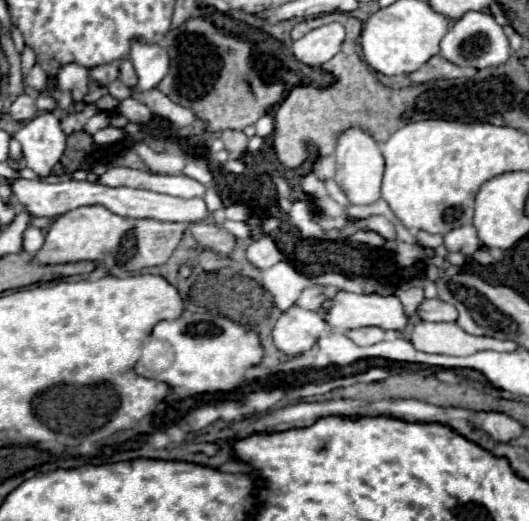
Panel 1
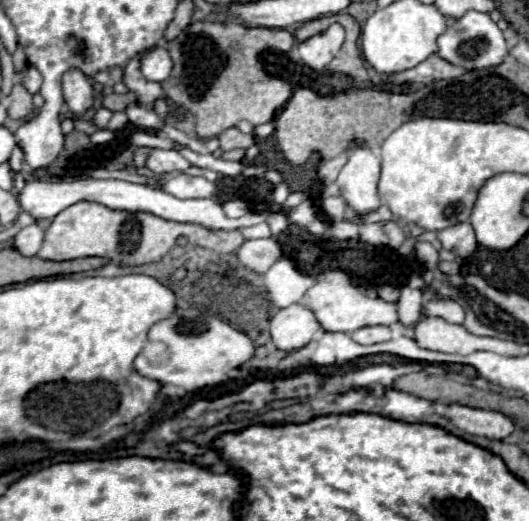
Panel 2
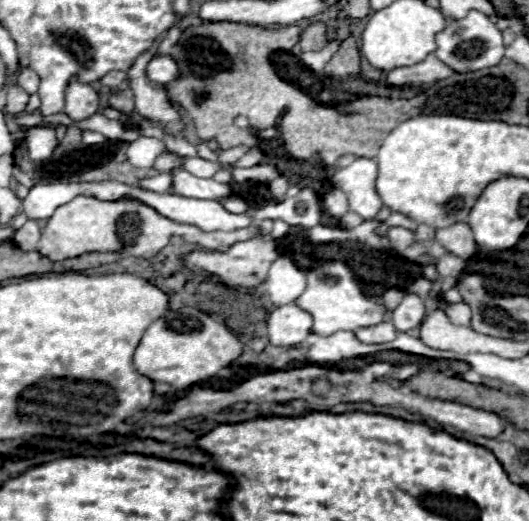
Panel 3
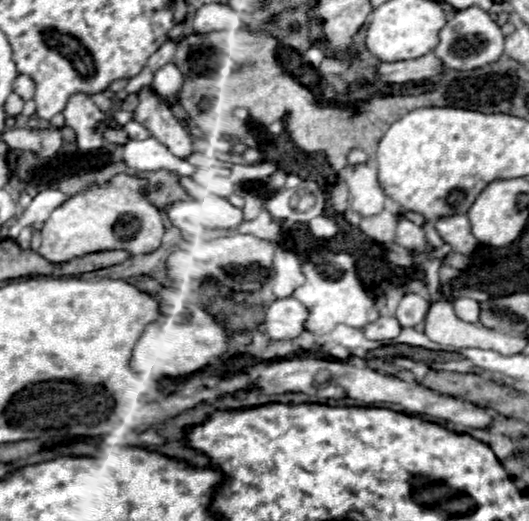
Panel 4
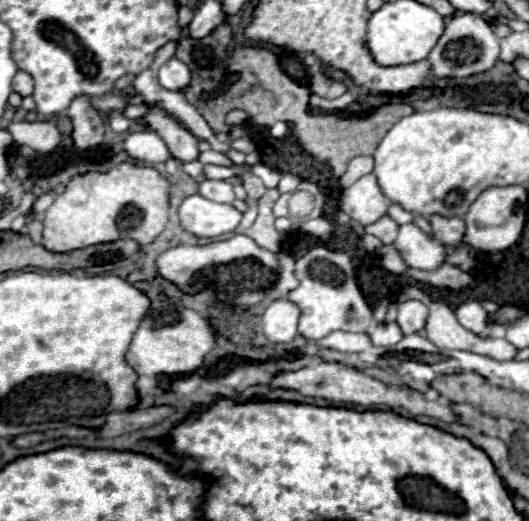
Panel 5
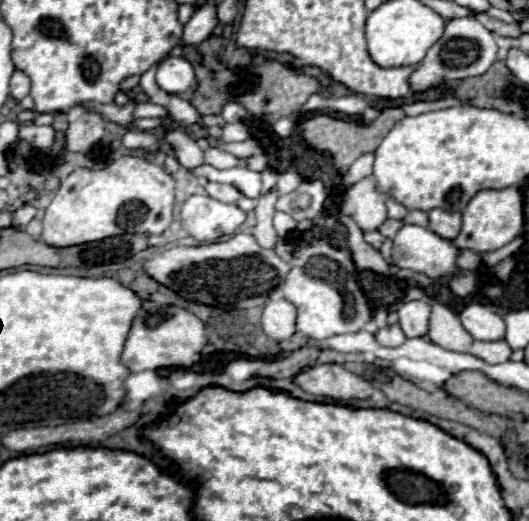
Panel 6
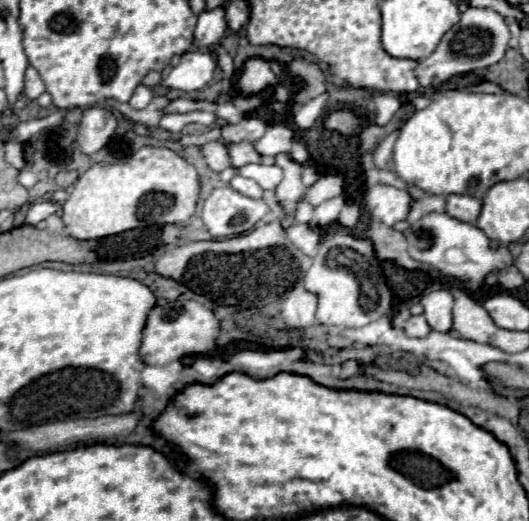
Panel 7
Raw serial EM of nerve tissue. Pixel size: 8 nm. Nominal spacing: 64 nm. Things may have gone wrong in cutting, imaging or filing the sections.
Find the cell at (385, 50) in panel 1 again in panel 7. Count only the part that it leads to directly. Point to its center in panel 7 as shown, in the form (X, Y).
(413, 22)

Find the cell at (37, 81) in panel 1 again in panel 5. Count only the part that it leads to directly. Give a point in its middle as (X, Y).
(23, 83)

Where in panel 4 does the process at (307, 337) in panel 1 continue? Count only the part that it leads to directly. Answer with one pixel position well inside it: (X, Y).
(286, 319)

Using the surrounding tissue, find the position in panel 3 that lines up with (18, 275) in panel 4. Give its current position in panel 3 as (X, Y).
(19, 270)

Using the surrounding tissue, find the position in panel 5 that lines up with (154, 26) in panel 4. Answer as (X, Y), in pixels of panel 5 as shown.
(155, 21)

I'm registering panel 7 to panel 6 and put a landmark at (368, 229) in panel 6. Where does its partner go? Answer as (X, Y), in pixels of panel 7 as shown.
(388, 219)

